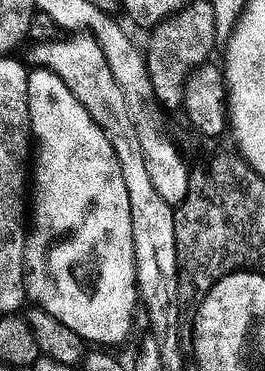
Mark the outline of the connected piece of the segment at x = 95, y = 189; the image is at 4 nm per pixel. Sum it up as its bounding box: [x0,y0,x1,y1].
[28,71,140,349]

